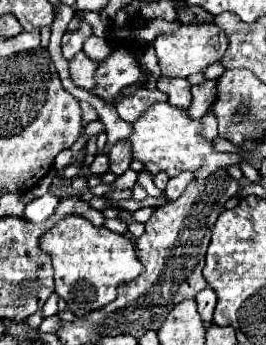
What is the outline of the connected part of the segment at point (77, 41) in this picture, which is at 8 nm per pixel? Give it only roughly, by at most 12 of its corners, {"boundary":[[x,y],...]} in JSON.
{"boundary":[[86,21],[78,31],[64,33],[62,55],[70,61],[92,29]]}

